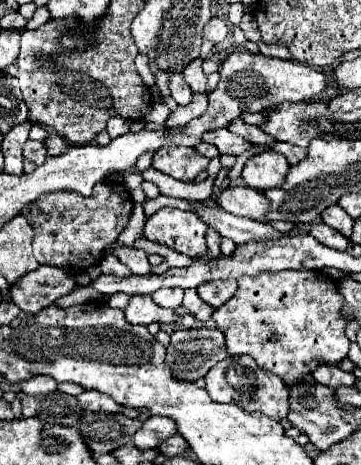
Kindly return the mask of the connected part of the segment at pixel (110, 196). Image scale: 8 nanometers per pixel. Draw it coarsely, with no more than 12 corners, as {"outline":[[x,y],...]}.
{"outline":[[114,181],[90,197],[56,191],[28,203],[34,259],[68,273],[98,265],[128,225]]}

